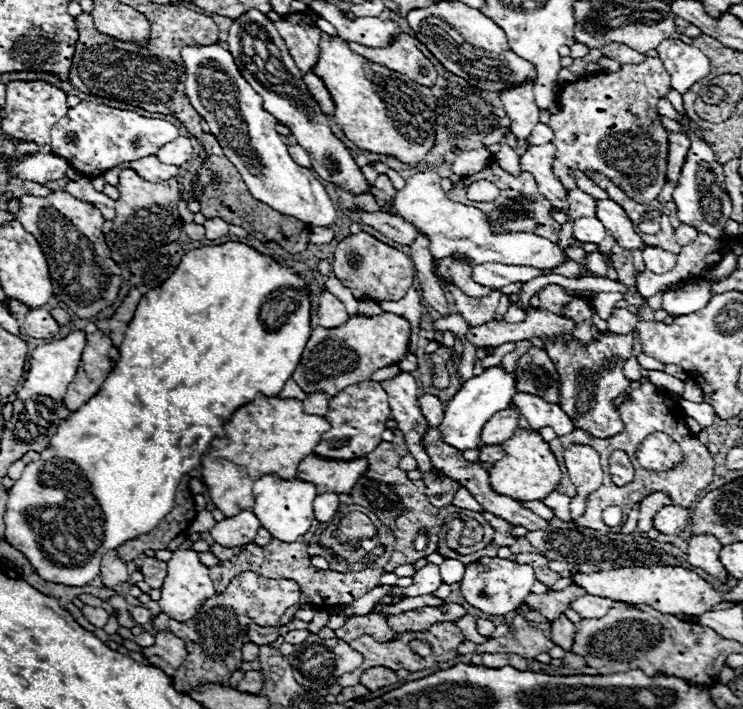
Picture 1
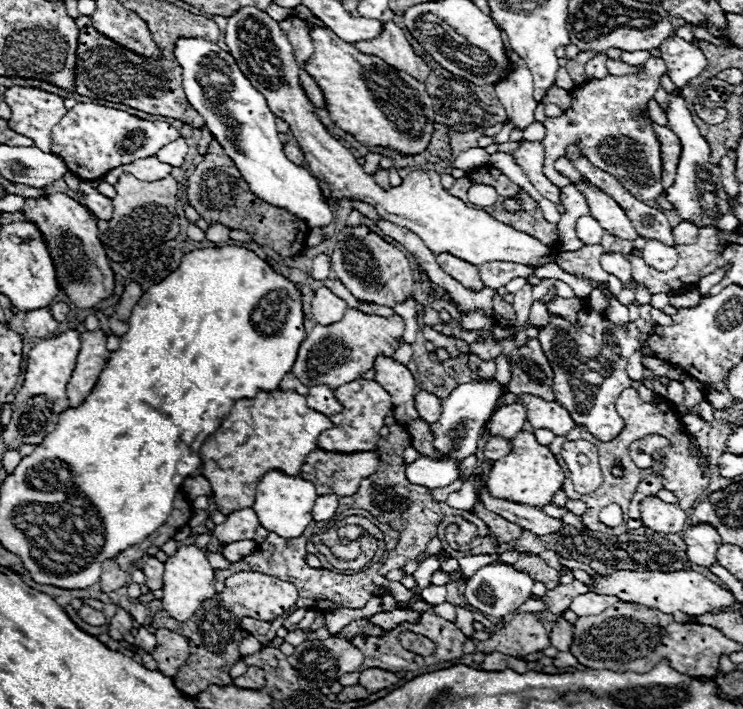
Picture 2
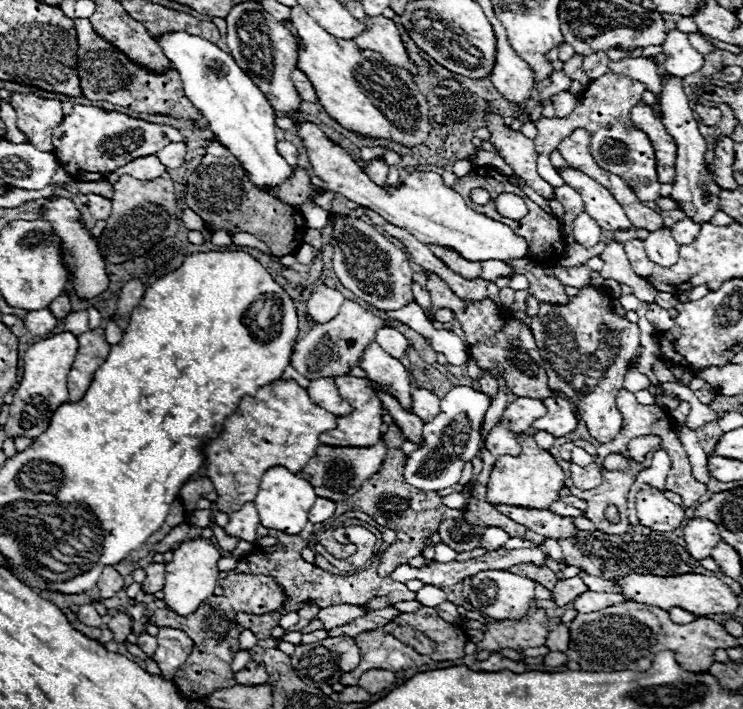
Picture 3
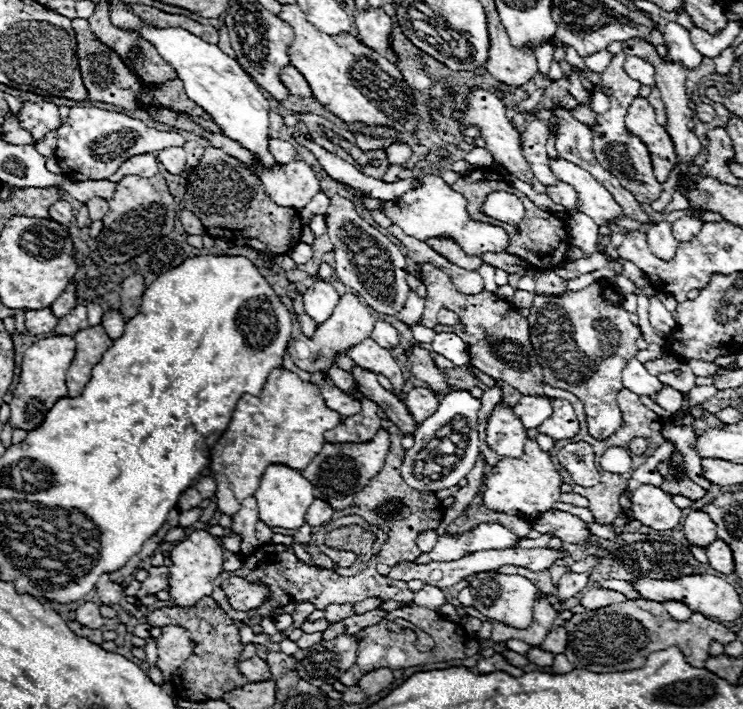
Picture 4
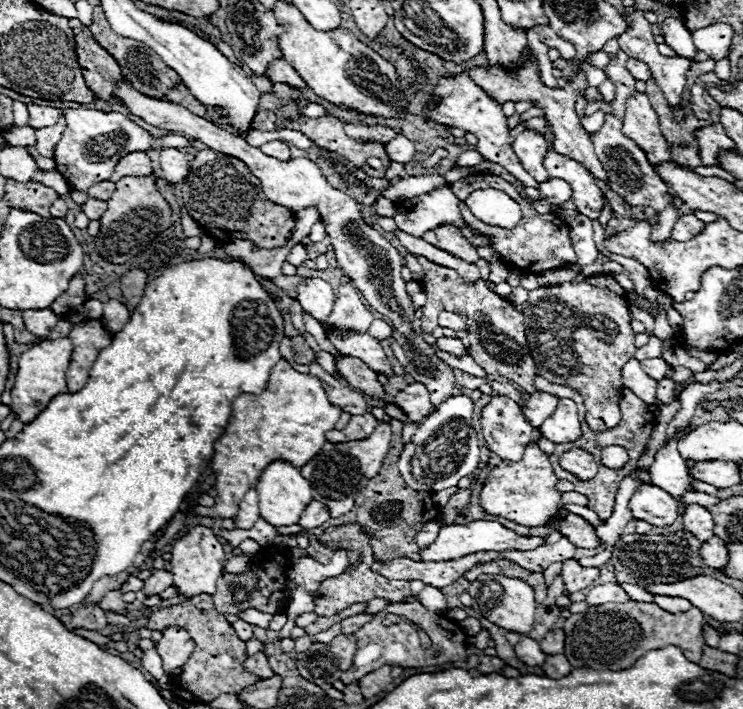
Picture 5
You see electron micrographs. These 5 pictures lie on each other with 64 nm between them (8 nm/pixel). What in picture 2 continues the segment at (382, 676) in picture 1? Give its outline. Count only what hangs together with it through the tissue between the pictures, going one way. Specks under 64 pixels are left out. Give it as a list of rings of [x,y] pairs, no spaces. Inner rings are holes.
[[[368,668],[360,674],[360,686],[364,686],[368,692],[378,692],[396,682],[398,682],[396,674],[390,670],[382,670],[382,668]]]

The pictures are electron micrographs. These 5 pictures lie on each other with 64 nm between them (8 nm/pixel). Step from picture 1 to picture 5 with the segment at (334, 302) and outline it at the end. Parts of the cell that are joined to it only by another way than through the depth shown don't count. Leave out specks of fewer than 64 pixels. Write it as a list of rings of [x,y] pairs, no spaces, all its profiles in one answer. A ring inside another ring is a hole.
[[[304,278],[298,286],[296,300],[304,308],[304,312],[312,314],[318,322],[324,322],[334,308],[336,292],[328,282],[320,278]]]

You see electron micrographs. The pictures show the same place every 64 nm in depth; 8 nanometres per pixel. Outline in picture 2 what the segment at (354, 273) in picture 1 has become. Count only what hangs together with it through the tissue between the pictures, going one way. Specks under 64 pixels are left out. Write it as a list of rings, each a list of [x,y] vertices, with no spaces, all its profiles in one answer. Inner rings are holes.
[[[366,226],[342,228],[336,236],[336,248],[332,252],[332,270],[338,280],[362,302],[372,302],[380,306],[392,306],[412,294],[414,276],[410,260],[404,252],[384,242],[380,236],[370,232]]]

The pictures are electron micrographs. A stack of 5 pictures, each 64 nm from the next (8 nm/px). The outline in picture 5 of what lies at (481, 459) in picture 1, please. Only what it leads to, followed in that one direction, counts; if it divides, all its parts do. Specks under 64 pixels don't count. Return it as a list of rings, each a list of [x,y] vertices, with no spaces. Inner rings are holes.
[[[494,396],[490,400],[490,404],[482,410],[480,424],[482,424],[482,436],[484,436],[486,444],[488,444],[488,448],[496,456],[500,456],[502,460],[522,458],[526,446],[532,442],[532,426],[526,422],[520,406],[508,396]]]

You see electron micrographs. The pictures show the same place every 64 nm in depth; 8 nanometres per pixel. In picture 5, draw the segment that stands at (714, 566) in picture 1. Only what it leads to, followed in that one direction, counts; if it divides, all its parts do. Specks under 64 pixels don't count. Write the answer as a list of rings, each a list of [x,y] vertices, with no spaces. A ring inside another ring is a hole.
[[[698,504],[688,506],[682,516],[682,524],[684,524],[684,530],[694,534],[702,542],[708,542],[714,536],[712,532],[714,520],[712,520],[712,514],[704,506],[698,506]]]

